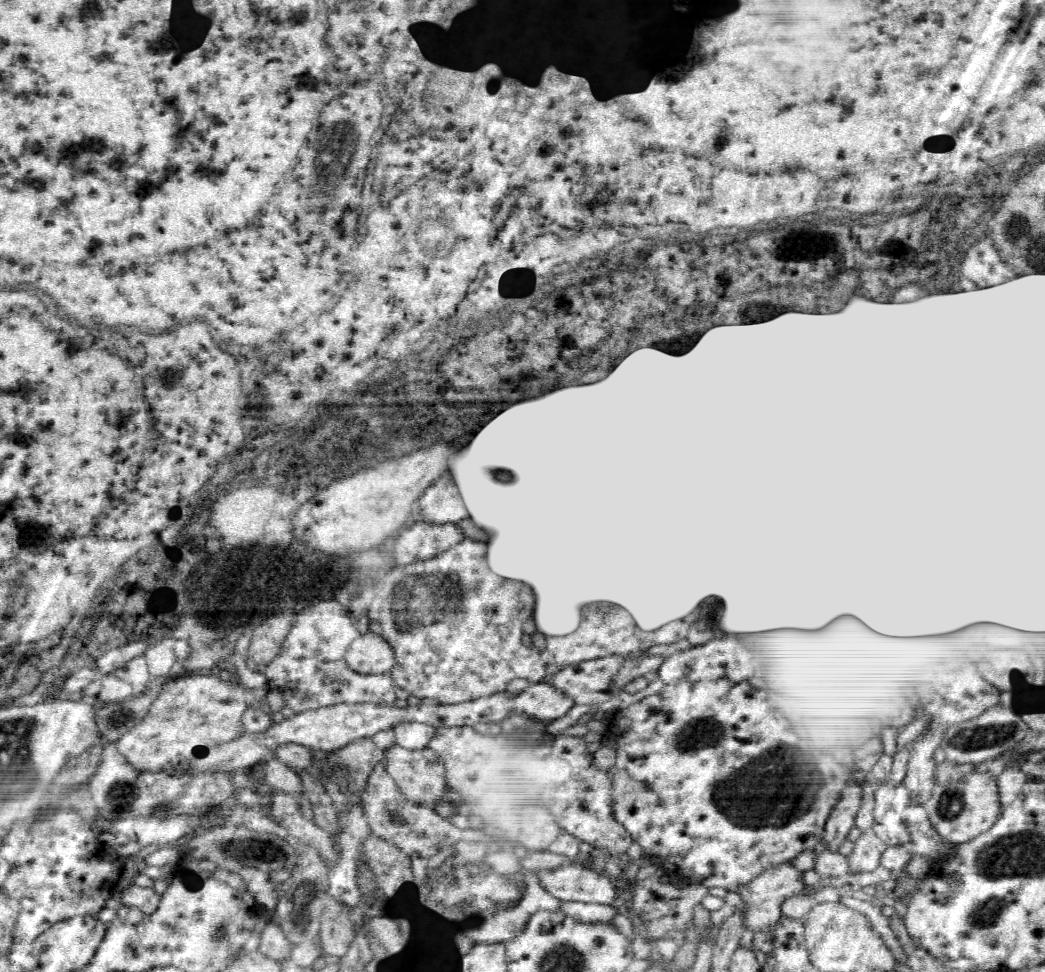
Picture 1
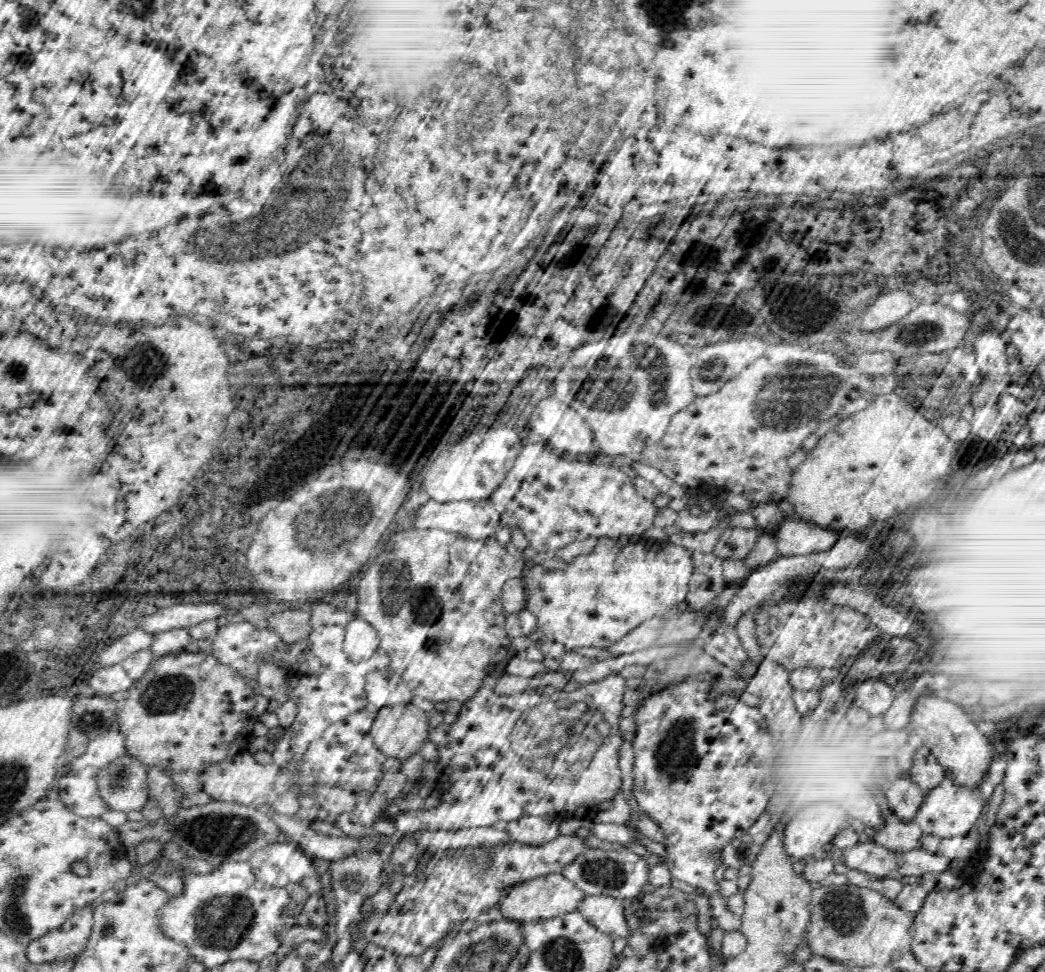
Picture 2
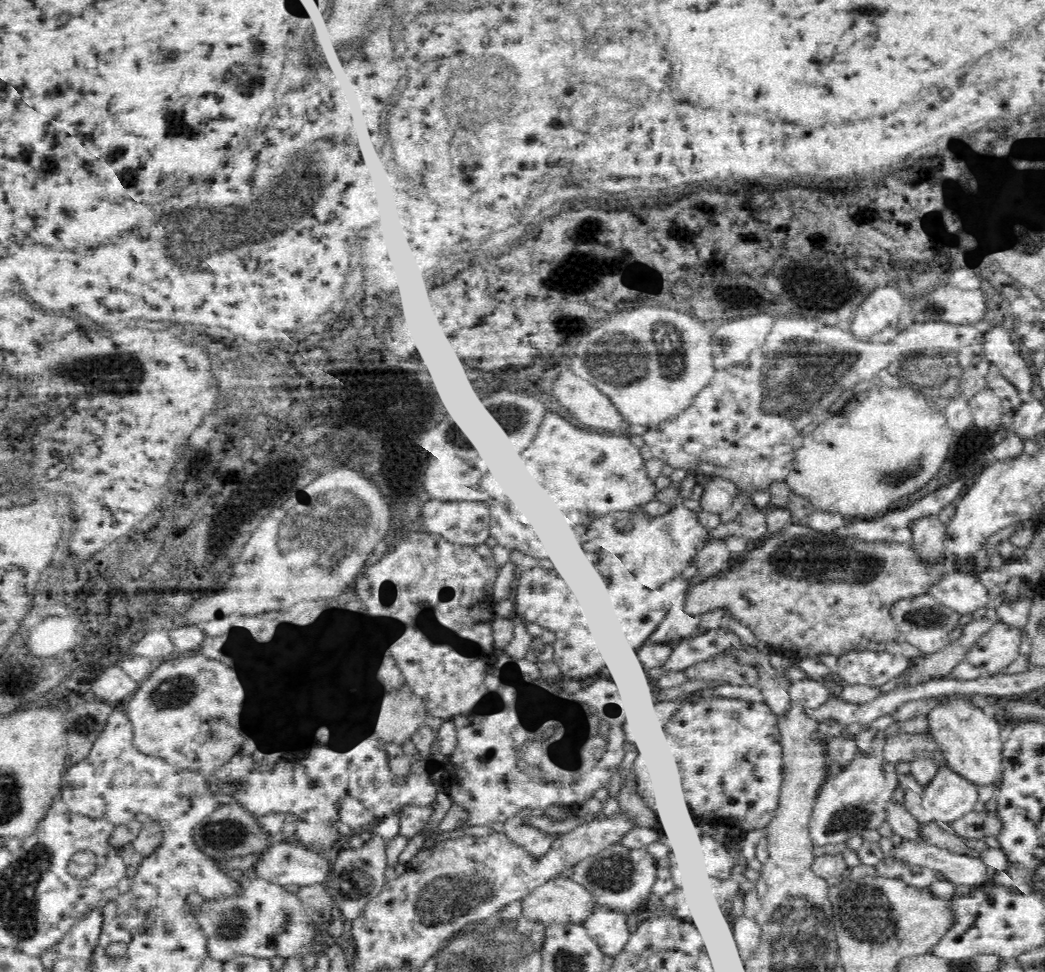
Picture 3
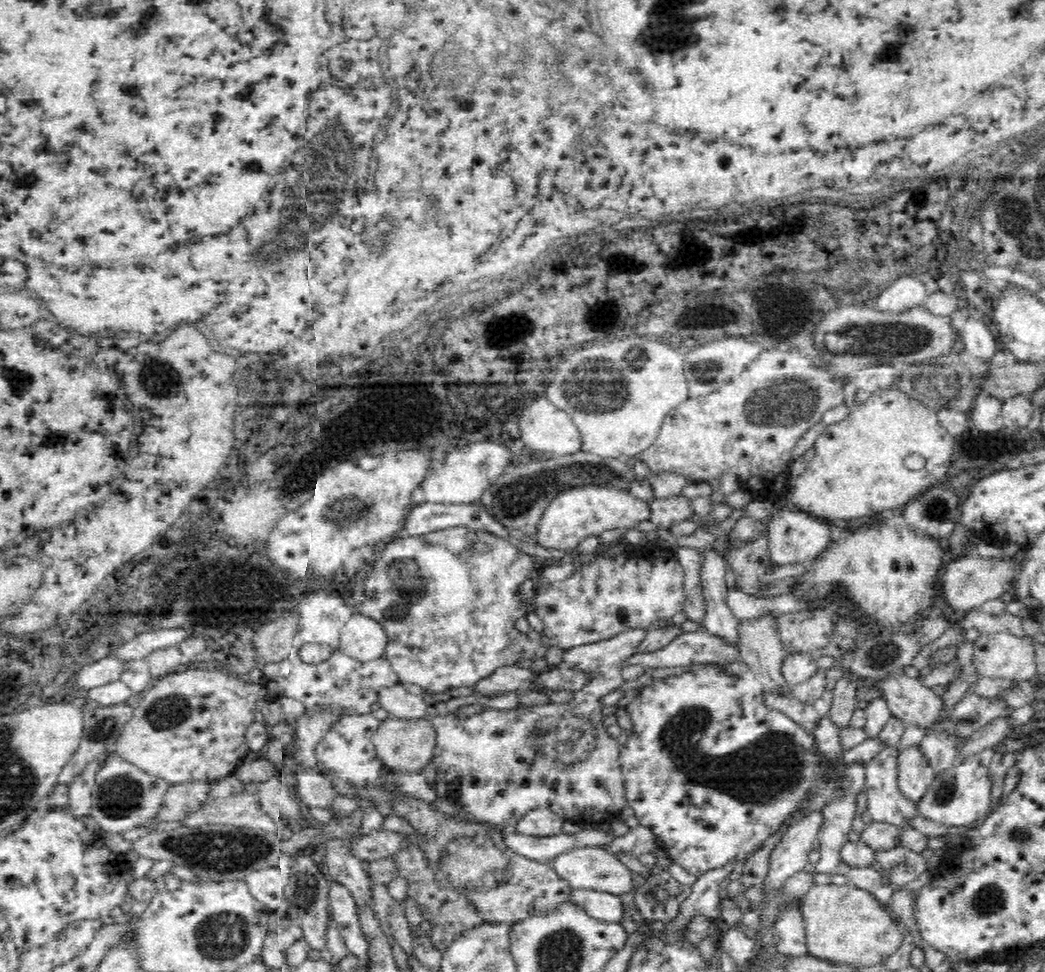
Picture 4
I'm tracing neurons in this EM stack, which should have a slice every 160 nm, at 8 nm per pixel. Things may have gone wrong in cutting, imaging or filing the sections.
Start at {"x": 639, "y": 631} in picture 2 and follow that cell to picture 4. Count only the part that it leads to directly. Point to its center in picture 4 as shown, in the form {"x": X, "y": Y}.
{"x": 579, "y": 778}

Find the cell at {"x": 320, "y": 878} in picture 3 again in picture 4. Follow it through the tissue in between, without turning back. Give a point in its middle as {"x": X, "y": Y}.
{"x": 270, "y": 887}

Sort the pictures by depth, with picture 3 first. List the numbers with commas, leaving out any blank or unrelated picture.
3, 2, 4, 1

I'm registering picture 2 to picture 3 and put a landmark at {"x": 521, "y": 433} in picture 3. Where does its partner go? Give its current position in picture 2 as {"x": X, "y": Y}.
{"x": 514, "y": 447}

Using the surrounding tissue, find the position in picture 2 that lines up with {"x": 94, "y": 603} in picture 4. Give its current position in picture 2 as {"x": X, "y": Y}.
{"x": 94, "y": 595}

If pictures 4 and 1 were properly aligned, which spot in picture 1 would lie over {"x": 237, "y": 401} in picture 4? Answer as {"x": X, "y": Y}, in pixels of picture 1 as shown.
{"x": 237, "y": 393}

